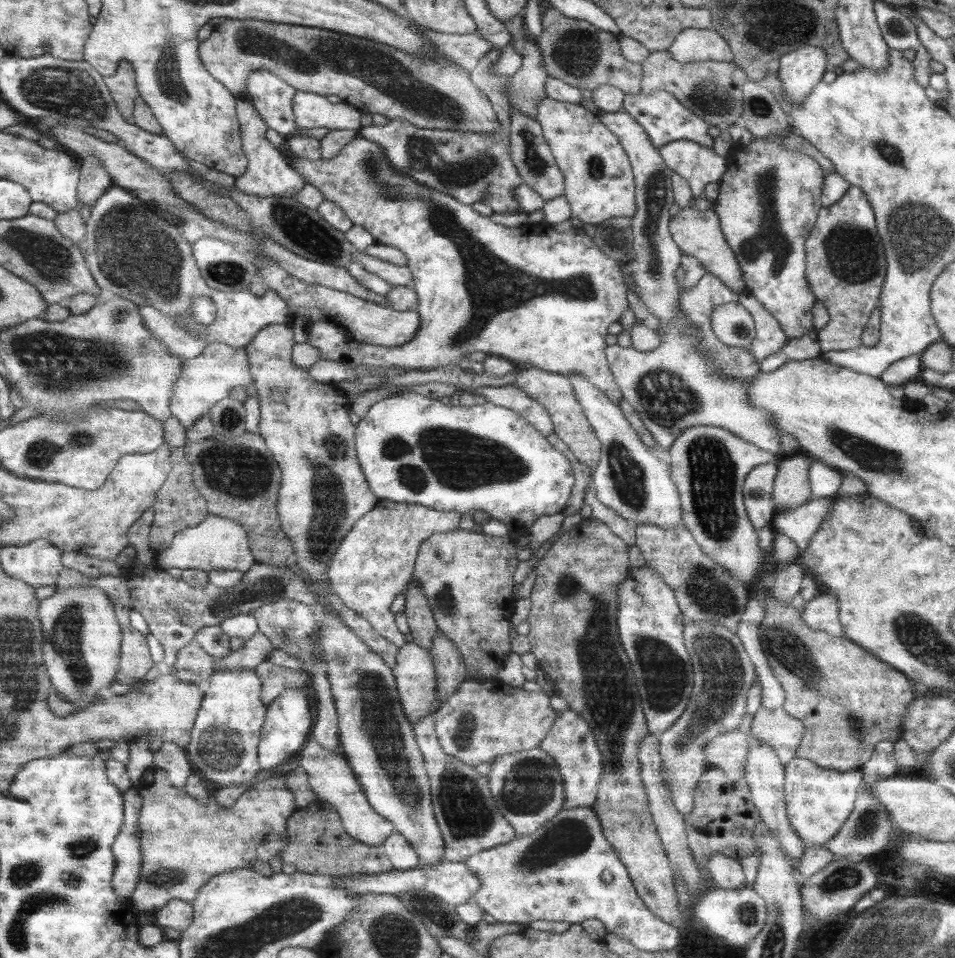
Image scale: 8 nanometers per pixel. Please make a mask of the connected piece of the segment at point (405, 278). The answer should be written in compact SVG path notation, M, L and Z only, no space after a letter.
M356 252L352 255L356 262L360 262L368 272L376 274L392 287L412 287L412 275L406 266L390 264L374 258L366 252Z

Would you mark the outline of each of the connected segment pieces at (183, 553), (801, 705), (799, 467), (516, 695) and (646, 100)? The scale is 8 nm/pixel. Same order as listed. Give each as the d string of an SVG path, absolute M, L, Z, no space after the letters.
M208 515L198 526L186 528L174 536L171 545L155 559L160 569L195 568L198 570L238 570L245 573L255 562L246 532L236 521L218 515Z
M771 525L757 530L761 548L761 569L758 578L753 582L750 595L760 597L767 606L766 614L759 626L760 644L773 675L785 690L782 708L804 725L804 733L796 757L842 773L846 770L860 769L871 758L876 744L882 741L896 743L902 738L904 732L901 727L902 717L908 703L915 697L914 681L848 638L832 636L828 632L810 628L801 619L803 604L785 604L771 596L769 588L772 587L771 582L774 581L779 567L773 560L772 554L775 536Z
M804 454L788 455L777 467L772 502L776 512L794 508L814 498Z
M492 678L482 682L464 680L456 692L440 703L438 710L432 715L442 751L475 768L481 763L494 763L497 756L512 755L538 747L543 738L548 736L550 727L559 714L560 712L550 706L550 696L546 693L528 691L522 687L502 683L498 678Z
M665 90L658 92L639 92L625 94L623 109L629 112L636 122L646 131L651 143L658 149L673 140L691 140L702 146L713 148L714 139L708 135L708 124L700 116L696 116L689 108L684 108L679 100Z

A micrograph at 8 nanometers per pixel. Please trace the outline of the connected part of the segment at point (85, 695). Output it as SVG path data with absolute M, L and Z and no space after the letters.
M91 583L81 587L56 589L54 595L39 602L37 611L43 630L41 655L56 694L74 704L75 710L97 702L100 697L98 690L115 681L121 657L122 631L125 629L116 619L110 597Z

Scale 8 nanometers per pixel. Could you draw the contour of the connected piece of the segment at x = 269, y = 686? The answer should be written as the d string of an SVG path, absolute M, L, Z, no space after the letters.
M264 661L254 668L262 681L261 701L272 704L287 688L299 688L309 682L306 673Z

